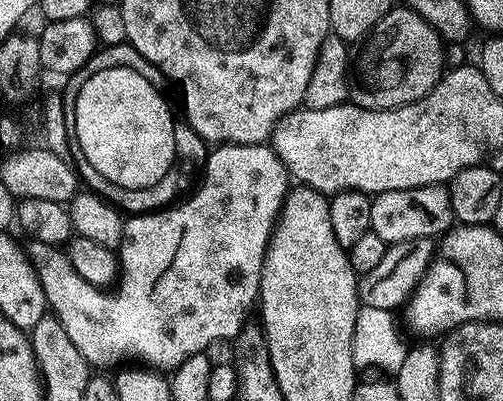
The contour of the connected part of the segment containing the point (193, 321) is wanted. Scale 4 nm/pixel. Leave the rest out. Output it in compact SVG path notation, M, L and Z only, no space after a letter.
M206 157L200 177L201 187L198 188L188 200L169 206L163 210L155 210L150 213L135 214L129 216L124 223L124 238L118 250L119 272L122 276L118 281L116 297L109 301L92 301L94 288L88 282L84 282L79 272L74 269L70 256L63 248L55 245L47 245L41 241L29 240L26 245L26 256L32 262L34 271L42 283L42 291L48 300L48 307L51 316L56 317L66 327L66 335L70 335L70 343L78 347L81 355L88 360L89 366L108 365L111 361L119 359L123 353L132 352L136 357L142 357L149 366L164 371L171 371L179 366L189 357L190 354L205 352L212 341L216 339L233 340L238 337L241 330L249 320L248 311L257 304L260 295L261 271L264 266L265 255L268 250L268 244L271 241L272 232L278 221L278 216L274 214L274 209L268 209L270 203L264 203L268 195L261 195L259 186L245 185L242 188L231 188L229 185L216 185L212 182L212 161Z

